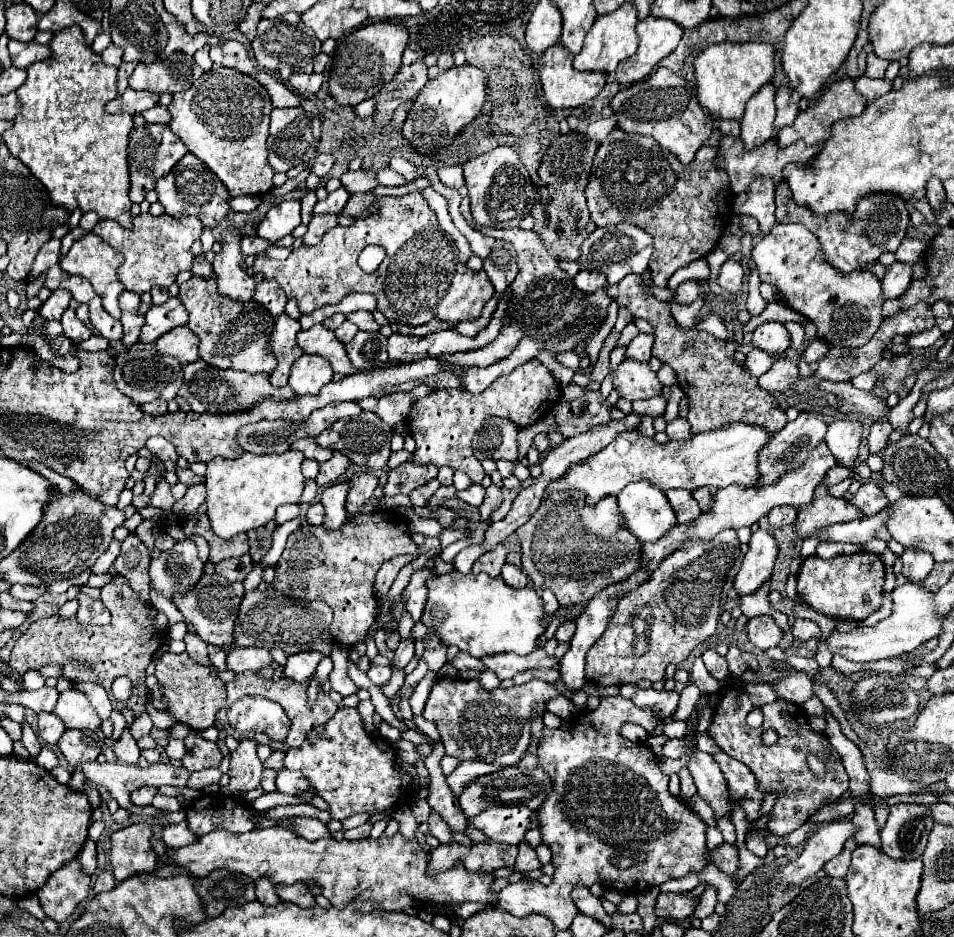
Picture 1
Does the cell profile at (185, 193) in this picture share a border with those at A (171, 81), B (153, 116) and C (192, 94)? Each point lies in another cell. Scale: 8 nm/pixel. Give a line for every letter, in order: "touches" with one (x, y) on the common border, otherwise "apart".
A: apart
B: apart
C: touches (211, 171)

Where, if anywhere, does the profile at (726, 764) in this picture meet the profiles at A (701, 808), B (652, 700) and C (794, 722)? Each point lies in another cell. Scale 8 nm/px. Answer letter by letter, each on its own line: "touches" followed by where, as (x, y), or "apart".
A: apart
B: apart
C: touches (747, 766)

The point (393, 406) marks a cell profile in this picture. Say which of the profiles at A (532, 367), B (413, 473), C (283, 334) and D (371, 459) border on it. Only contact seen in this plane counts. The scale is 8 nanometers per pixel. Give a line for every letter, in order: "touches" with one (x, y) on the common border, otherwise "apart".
A: touches (416, 400)
B: apart
C: apart
D: touches (382, 420)

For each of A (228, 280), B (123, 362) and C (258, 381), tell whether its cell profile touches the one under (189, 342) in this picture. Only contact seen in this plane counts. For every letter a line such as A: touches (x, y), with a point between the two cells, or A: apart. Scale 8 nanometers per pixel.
A: apart
B: touches (168, 355)
C: touches (191, 362)

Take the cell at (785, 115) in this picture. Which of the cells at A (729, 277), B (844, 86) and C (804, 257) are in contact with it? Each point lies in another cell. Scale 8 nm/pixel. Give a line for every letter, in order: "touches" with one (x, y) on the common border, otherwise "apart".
A: apart
B: touches (791, 123)
C: apart

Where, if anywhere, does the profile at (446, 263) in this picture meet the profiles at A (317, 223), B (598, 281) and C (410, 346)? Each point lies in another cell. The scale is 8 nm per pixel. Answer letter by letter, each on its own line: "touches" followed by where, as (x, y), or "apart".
A: touches (321, 237)
B: apart
C: touches (426, 322)

